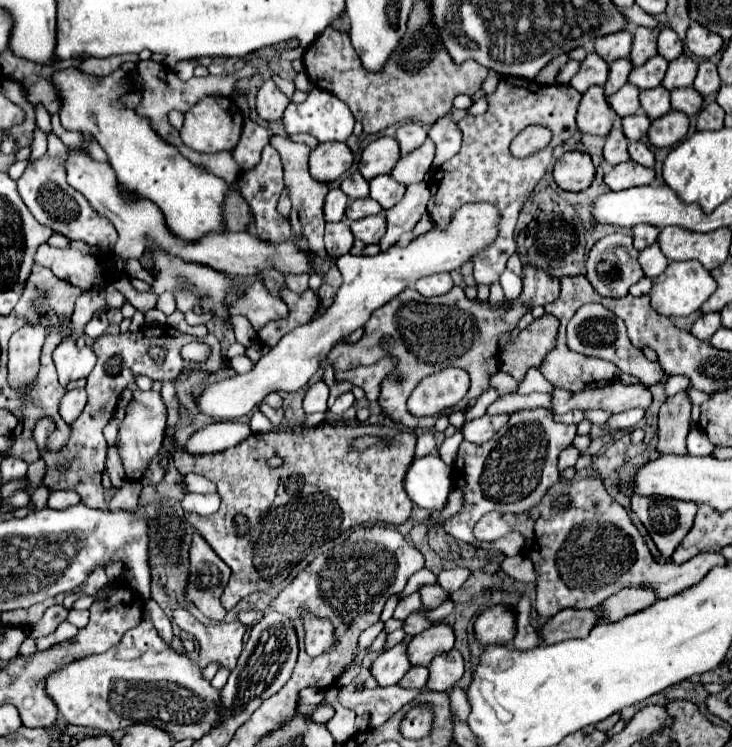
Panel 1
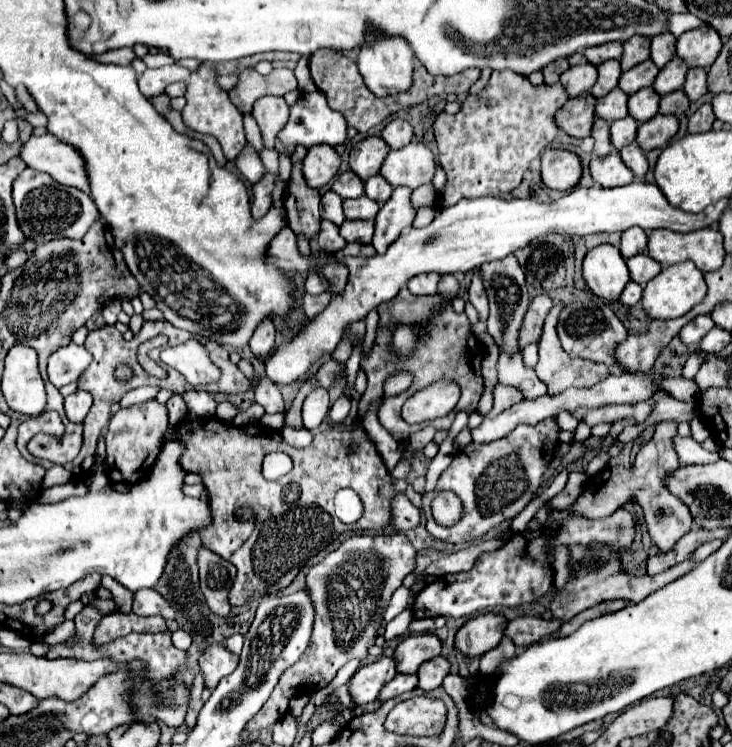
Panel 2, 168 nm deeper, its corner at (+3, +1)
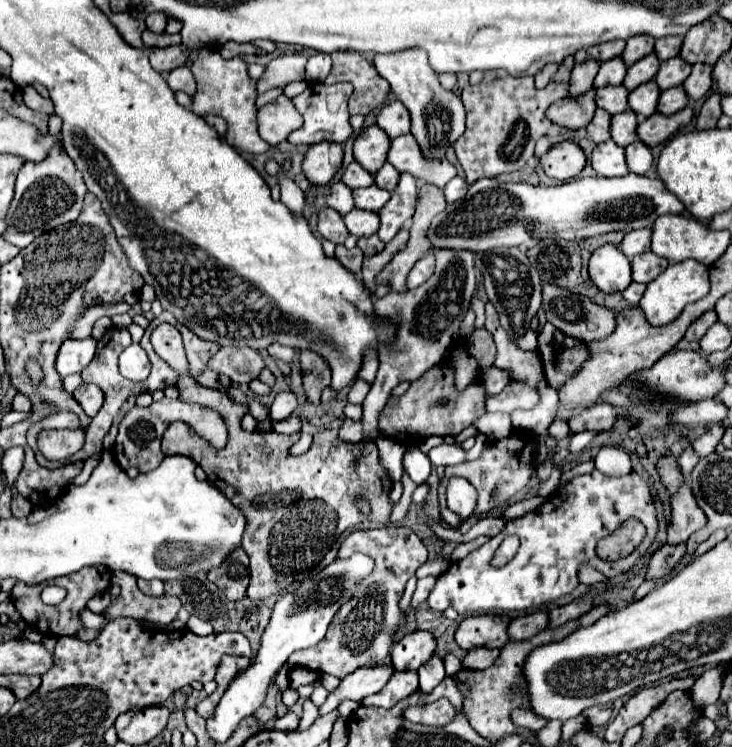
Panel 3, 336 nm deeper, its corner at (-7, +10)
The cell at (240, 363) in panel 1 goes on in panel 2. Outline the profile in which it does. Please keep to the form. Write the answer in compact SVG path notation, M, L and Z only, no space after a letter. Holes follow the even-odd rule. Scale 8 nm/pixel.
M267 376L259 378L257 384L253 386L253 390L255 390L255 400L265 408L265 414L277 414L277 412L285 410L281 392Z

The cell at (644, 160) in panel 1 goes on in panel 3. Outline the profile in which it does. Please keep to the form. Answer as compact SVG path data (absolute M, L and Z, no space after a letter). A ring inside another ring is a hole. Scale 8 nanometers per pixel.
M639 139L625 147L625 157L627 157L629 171L637 173L637 175L645 175L651 169L651 165L653 165L651 149L643 141L639 141Z

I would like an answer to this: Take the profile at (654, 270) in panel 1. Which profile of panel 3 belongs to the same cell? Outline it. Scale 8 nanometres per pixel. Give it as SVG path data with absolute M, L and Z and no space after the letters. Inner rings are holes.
M647 251L641 255L635 255L631 259L631 269L633 269L633 281L637 283L649 283L653 281L661 271L667 269L667 259L665 257L655 257L655 253Z

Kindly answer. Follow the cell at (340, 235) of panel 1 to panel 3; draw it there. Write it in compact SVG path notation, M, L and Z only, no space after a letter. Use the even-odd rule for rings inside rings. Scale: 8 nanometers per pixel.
M329 207L319 213L319 233L333 243L343 243L349 237L347 227L343 225L343 217Z

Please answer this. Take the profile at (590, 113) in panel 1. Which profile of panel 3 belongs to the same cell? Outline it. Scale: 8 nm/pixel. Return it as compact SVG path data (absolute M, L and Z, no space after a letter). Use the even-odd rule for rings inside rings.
M591 89L579 97L565 97L555 101L547 109L547 117L551 117L553 123L565 129L581 129L587 127L587 123L591 123L595 109L595 89Z

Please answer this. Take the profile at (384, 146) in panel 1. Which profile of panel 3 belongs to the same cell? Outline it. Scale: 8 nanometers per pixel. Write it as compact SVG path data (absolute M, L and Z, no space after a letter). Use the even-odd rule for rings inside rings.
M377 125L367 127L359 133L359 137L353 143L355 161L371 175L375 175L387 161L389 145L391 139L387 137L387 133L383 133L383 129L379 129Z

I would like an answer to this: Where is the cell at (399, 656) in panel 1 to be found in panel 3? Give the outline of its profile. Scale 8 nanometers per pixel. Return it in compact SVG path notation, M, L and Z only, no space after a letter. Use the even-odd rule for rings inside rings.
M379 663L379 665L371 665L371 667L359 667L357 671L353 671L351 675L347 675L341 685L329 693L327 701L319 707L319 715L327 715L333 709L337 709L337 705L343 699L351 699L351 701L361 701L367 695L379 693L387 681L391 679L391 675L395 673L391 663Z

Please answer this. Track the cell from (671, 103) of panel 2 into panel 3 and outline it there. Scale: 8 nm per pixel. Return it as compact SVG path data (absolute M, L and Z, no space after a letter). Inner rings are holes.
M673 87L669 91L661 91L657 111L671 115L671 113L677 113L679 109L683 109L687 105L689 105L689 97L687 97L687 93L683 93L683 87Z

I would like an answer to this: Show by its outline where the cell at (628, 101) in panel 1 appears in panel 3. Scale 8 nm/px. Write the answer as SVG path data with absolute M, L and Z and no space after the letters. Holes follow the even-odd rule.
M617 85L617 87L603 87L603 89L597 89L597 107L609 111L609 109L615 109L615 111L609 111L611 115L615 113L623 113L623 111L617 111L617 109L627 109L627 95L629 91L623 87L623 85Z

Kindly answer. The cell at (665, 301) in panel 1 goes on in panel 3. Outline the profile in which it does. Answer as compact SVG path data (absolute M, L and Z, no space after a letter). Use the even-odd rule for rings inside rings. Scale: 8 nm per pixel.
M687 259L681 263L669 265L655 281L651 281L647 285L643 299L639 301L639 307L645 311L645 317L647 321L651 321L651 325L665 325L677 319L681 311L685 309L685 305L695 303L697 299L705 297L707 293L709 293L709 269L699 261Z

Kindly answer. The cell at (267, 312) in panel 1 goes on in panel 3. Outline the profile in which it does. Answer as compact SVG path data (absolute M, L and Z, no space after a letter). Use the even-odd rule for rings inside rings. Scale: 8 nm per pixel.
M271 343L271 345L267 347L267 351L269 351L271 357L281 359L281 361L285 361L285 363L291 363L293 353L295 353L295 349L291 349L291 347L287 347L287 345L279 345L279 343Z

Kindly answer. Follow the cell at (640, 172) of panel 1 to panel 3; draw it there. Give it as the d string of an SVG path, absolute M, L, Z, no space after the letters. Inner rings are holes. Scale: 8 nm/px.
M613 141L599 143L591 155L591 165L599 177L623 177L629 173L625 163L625 149Z

